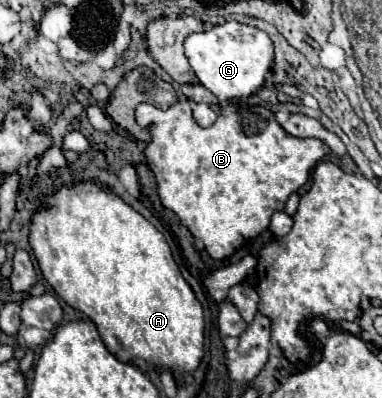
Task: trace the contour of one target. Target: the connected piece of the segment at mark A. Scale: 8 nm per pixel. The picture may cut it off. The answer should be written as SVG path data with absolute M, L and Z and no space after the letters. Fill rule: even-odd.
M94 180L60 186L52 196L36 200L28 240L46 282L68 306L92 318L106 348L118 360L132 362L134 356L158 368L168 366L184 374L196 370L204 344L202 306L182 278L164 236L118 194Z

